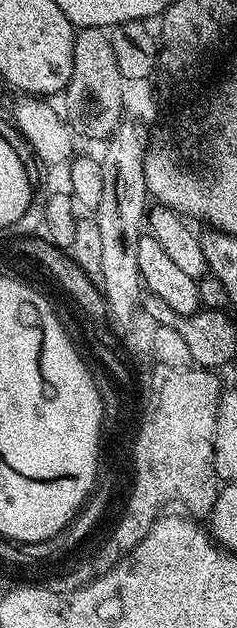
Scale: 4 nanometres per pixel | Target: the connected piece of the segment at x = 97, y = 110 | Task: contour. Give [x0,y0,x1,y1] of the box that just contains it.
[66,28,126,142]

